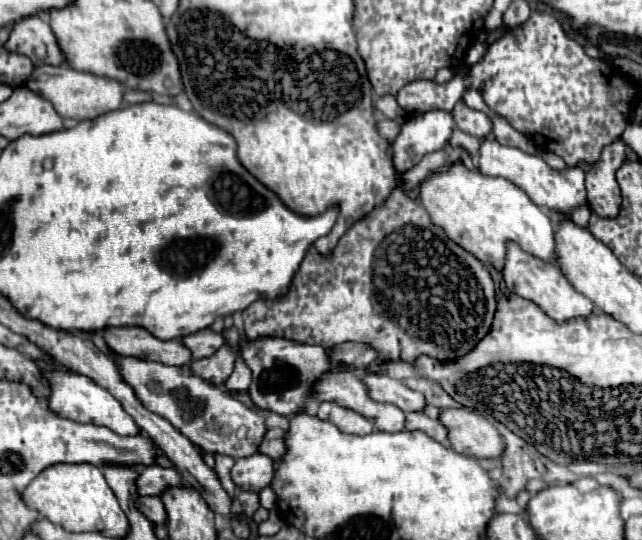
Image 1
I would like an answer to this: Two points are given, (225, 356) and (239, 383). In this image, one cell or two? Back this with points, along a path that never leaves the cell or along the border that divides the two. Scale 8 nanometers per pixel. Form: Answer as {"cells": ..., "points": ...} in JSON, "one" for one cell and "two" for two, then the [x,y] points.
{"cells":"two","points":[[223,387],[224,383],[227,381],[227,378],[229,378],[229,376],[231,376],[231,374],[233,373],[236,359],[239,356]]}

